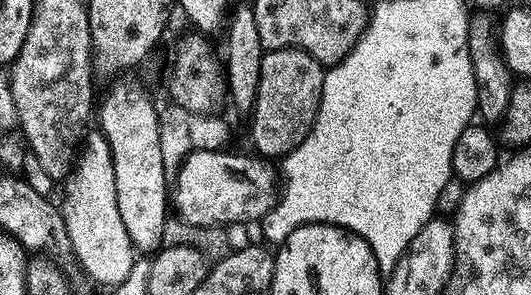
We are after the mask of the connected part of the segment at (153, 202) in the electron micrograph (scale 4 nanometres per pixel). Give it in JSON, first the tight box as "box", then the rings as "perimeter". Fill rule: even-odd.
{"box":[97,81,169,254],"perimeter":[[[115,81],[111,90],[103,97],[103,106],[100,109],[98,106],[97,121],[98,117],[98,128],[102,130],[112,149],[117,206],[121,220],[125,223],[134,248],[140,254],[150,254],[164,244],[165,230],[169,224],[169,171],[161,159],[159,109],[141,82]]]}

